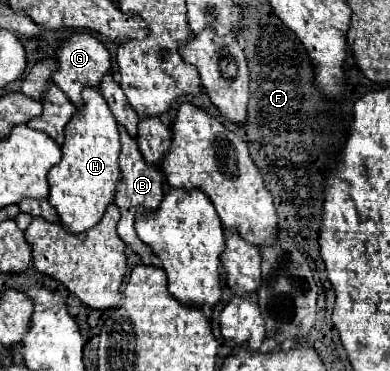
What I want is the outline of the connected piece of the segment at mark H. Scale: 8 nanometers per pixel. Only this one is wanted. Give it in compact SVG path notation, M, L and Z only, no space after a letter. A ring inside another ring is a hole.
M85 86L83 108L79 108L65 126L63 158L49 170L49 202L59 214L59 220L71 232L89 230L99 216L105 214L107 204L115 198L115 184L121 178L119 172L119 130L117 120L111 114L107 100L95 86Z

